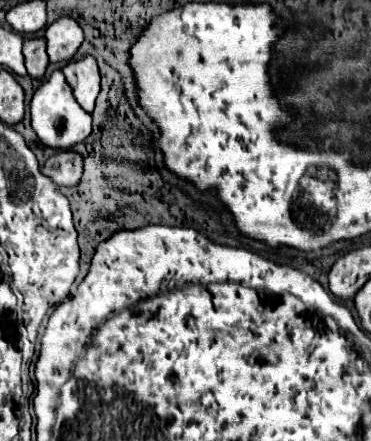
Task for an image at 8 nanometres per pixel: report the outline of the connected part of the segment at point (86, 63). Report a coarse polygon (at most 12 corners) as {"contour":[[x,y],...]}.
{"contour":[[94,56],[62,68],[74,98],[94,110],[100,70]]}

